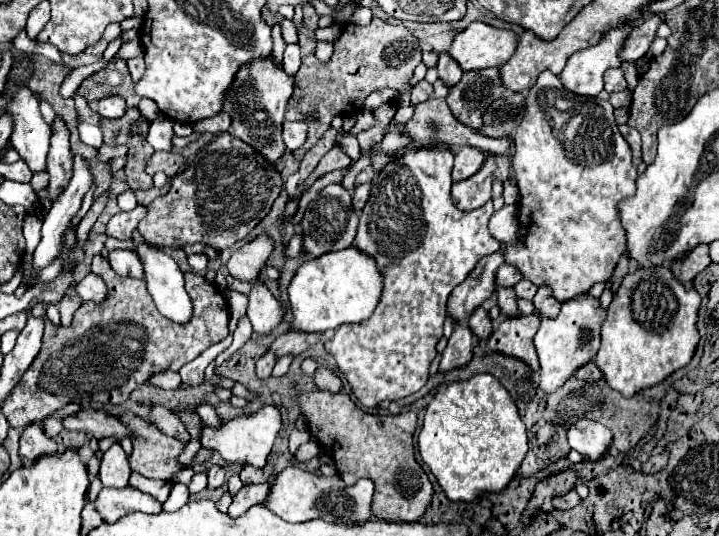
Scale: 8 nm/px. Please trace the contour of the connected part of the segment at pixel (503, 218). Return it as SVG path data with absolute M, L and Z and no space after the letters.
M503 205L491 215L491 235L501 243L513 243L517 239L517 205Z

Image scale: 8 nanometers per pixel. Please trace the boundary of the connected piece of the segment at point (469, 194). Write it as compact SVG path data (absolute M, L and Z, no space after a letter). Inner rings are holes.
M487 157L485 165L469 179L453 183L451 199L461 211L473 211L491 199L491 183L495 171L495 157Z

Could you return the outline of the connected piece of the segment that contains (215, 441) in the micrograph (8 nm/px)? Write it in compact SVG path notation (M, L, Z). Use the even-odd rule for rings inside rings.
M265 405L259 413L251 417L237 417L219 429L203 427L201 429L201 445L207 449L217 449L227 465L253 465L257 469L265 467L267 455L275 443L275 437L281 429L281 415L273 405Z

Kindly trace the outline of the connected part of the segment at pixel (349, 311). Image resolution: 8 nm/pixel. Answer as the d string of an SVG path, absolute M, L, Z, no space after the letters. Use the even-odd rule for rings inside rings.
M357 247L305 261L289 283L287 295L291 305L291 329L303 333L325 333L343 323L359 323L369 319L375 311L383 289L383 275L377 271L375 261L363 255Z

